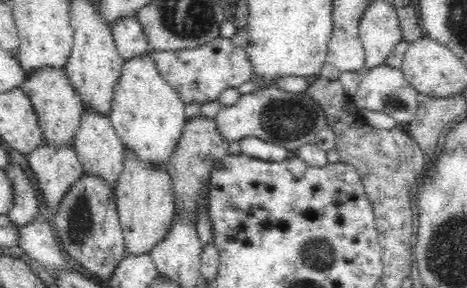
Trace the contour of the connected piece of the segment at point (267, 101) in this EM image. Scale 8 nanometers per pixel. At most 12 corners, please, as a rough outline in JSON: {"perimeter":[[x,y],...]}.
{"perimeter":[[257,88],[214,123],[227,143],[256,137],[291,152],[325,113],[307,94]]}

